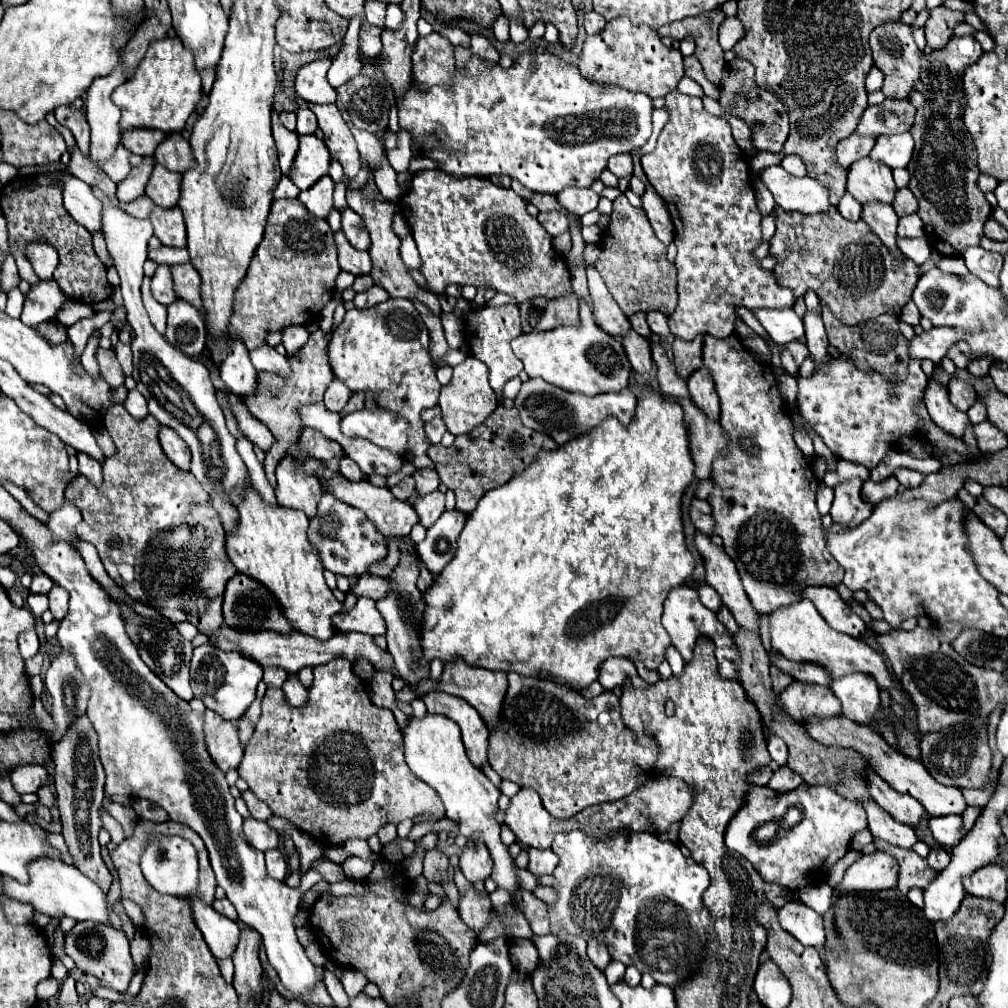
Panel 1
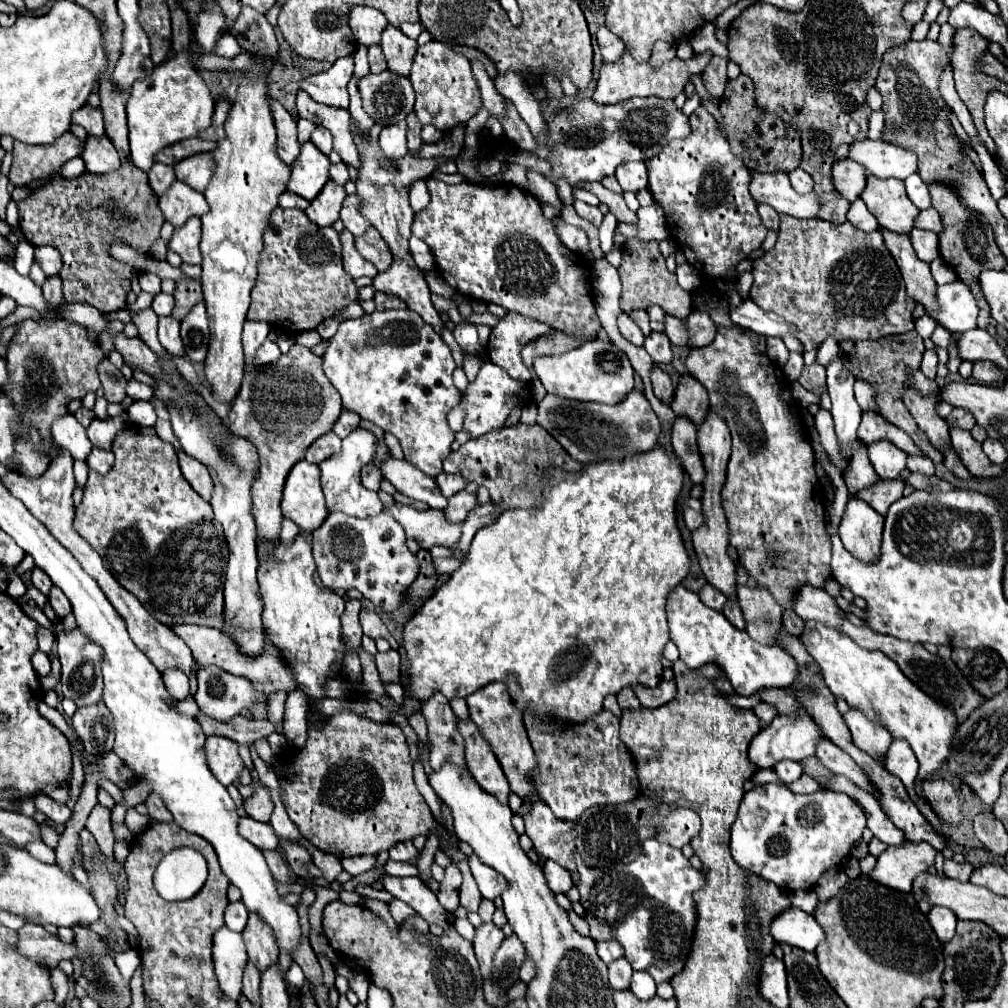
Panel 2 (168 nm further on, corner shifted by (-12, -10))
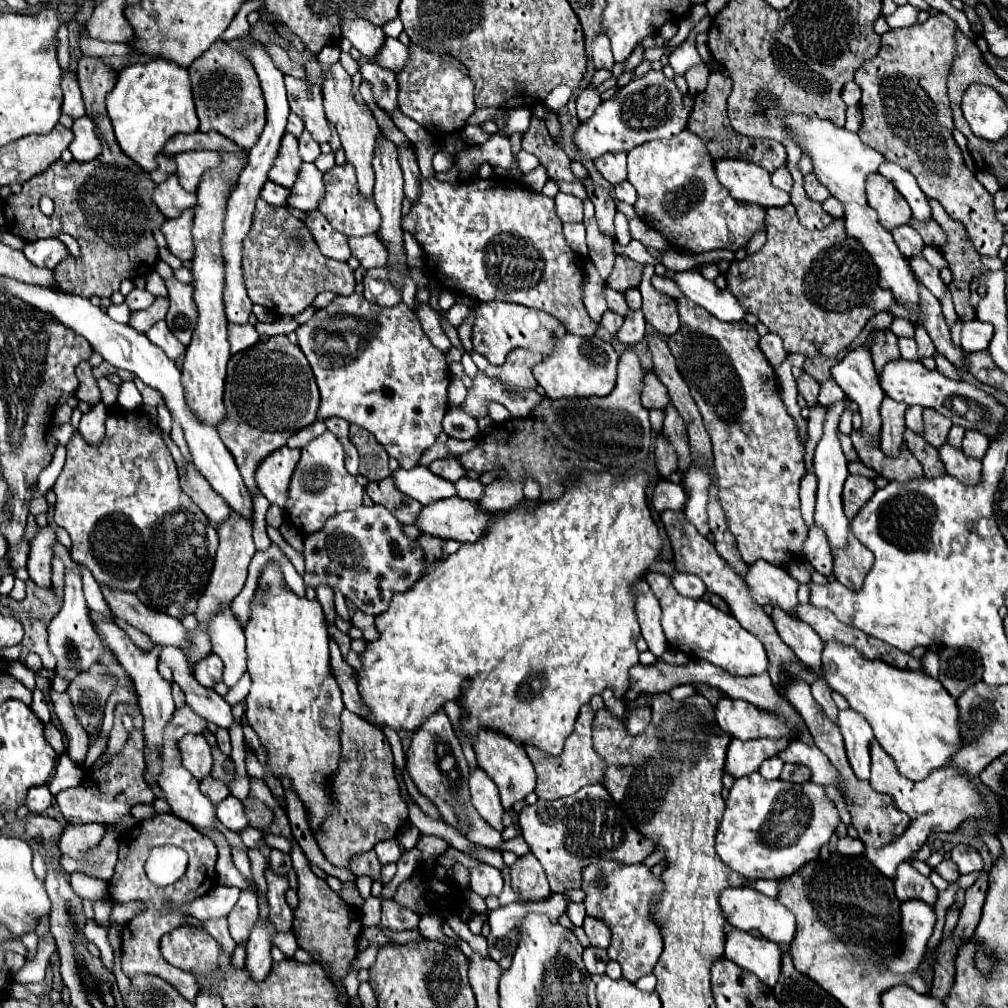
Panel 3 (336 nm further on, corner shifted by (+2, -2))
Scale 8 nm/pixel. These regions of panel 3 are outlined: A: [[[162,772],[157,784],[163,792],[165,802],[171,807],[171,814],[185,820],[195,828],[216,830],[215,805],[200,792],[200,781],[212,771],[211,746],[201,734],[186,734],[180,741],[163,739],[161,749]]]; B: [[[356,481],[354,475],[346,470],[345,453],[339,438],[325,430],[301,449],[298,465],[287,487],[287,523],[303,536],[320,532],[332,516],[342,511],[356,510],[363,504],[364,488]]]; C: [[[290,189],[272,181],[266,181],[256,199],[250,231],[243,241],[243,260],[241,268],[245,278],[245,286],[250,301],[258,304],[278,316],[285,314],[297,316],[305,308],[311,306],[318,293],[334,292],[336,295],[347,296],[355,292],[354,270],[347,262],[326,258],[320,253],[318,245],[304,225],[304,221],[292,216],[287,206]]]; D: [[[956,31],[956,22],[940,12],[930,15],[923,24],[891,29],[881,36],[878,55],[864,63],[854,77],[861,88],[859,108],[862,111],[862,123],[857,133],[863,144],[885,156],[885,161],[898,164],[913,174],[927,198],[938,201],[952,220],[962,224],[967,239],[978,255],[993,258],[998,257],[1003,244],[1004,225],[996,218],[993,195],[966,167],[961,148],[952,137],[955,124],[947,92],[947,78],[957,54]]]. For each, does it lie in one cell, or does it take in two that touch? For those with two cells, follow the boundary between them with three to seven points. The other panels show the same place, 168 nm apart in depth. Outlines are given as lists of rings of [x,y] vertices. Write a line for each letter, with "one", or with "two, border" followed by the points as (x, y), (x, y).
A: two, border (178, 741), (177, 750), (180, 763), (198, 781)
B: one
C: two, border (259, 198), (261, 197), (274, 205), (283, 205), (285, 207)
D: one

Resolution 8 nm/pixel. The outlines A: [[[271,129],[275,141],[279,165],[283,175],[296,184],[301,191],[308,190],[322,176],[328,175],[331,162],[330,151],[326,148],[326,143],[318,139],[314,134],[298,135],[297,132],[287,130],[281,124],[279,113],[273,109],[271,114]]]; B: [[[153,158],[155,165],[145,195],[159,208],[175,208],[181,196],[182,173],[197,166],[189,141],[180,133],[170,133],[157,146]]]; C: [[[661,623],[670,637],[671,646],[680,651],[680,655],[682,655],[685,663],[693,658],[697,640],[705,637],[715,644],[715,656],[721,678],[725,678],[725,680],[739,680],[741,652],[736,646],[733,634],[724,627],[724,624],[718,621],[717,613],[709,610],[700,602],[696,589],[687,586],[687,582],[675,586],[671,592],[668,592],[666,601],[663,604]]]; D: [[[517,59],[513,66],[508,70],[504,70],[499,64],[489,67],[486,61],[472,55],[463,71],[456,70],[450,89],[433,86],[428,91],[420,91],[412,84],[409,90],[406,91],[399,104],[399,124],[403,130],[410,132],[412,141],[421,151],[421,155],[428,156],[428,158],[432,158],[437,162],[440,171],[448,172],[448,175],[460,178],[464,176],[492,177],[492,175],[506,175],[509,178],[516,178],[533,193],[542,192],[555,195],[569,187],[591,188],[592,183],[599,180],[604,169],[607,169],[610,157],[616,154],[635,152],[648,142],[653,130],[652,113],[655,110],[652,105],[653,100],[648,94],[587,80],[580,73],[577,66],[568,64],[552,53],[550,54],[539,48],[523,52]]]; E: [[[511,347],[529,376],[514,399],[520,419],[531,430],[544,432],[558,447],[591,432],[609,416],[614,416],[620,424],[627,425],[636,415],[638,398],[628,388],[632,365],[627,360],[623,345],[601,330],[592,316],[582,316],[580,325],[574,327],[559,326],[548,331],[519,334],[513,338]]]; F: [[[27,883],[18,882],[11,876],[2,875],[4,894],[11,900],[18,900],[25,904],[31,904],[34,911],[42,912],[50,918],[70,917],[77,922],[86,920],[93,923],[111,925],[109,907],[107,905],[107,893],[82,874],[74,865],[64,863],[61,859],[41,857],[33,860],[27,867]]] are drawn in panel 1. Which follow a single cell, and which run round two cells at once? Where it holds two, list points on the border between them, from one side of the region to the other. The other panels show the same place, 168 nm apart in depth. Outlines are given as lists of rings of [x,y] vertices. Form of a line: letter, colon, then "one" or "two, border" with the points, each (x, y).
A: two, border (299, 135), (297, 138), (298, 147), (287, 175)
B: two, border (155, 163), (159, 163), (171, 171), (177, 171), (181, 175)
C: one
D: one
E: two, border (529, 378), (539, 376), (562, 389), (585, 395), (615, 392), (627, 387)
F: one

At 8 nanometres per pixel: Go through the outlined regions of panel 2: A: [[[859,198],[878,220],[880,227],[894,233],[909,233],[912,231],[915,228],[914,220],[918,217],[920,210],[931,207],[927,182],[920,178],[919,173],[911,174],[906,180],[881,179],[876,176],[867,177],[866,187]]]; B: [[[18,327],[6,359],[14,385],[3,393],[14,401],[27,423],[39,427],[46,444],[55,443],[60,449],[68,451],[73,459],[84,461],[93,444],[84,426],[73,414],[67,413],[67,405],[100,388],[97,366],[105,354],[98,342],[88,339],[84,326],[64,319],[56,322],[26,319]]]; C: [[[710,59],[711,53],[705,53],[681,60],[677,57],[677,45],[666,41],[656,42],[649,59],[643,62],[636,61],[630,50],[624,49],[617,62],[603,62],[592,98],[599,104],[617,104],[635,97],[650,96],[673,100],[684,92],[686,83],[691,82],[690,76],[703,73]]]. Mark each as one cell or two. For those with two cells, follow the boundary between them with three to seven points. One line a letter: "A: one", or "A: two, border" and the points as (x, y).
A: two, border (903, 180), (908, 199), (920, 209)
B: two, border (66, 413), (58, 415), (49, 425), (53, 442)
C: two, border (676, 57), (671, 57), (658, 66), (653, 65), (649, 59)

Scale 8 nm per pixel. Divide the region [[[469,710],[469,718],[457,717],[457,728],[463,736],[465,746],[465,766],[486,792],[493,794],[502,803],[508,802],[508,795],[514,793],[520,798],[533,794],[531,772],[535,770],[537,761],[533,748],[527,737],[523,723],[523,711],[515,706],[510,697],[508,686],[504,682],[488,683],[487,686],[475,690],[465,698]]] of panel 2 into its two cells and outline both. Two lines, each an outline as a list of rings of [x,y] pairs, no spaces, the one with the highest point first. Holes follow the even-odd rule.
[[[504,682],[488,683],[487,686],[466,696],[465,702],[469,710],[469,717],[480,727],[484,739],[490,743],[492,753],[498,758],[504,775],[510,783],[511,793],[522,799],[533,794],[531,772],[537,765],[536,756],[527,737],[523,723],[523,711],[515,706],[508,686]]]
[[[457,717],[457,728],[463,736],[465,746],[465,766],[486,792],[493,794],[502,803],[508,802],[508,795],[511,793],[510,783],[498,758],[492,753],[488,740],[480,727],[472,719],[461,719]]]

